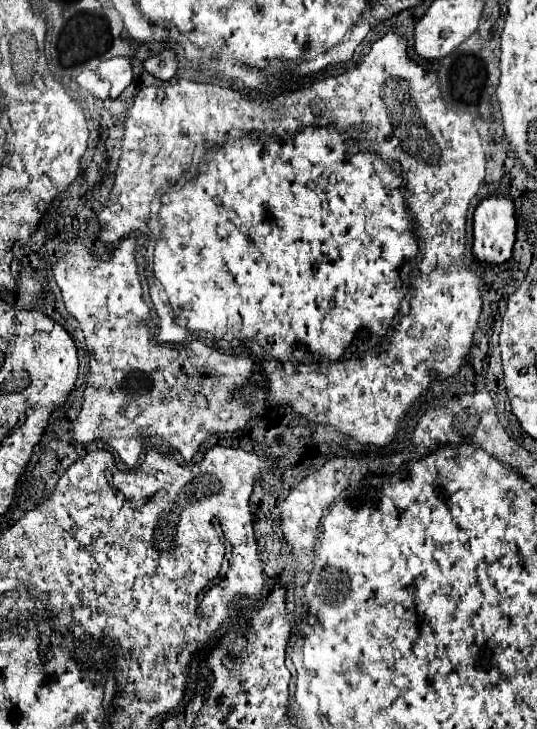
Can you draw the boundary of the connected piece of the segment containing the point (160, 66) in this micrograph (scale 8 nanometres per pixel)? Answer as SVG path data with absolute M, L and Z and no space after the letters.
M163 50L157 56L145 60L145 70L159 80L171 80L177 72L177 56L173 50Z

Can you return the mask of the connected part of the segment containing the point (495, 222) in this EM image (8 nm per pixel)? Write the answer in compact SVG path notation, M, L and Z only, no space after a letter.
M499 194L485 198L475 210L473 254L489 264L503 264L511 258L515 244L515 204L511 196Z

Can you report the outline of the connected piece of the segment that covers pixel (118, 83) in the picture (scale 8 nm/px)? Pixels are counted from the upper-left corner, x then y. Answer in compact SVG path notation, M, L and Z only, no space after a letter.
M129 58L105 60L99 64L97 72L103 80L111 82L111 98L117 98L133 82L133 68Z

